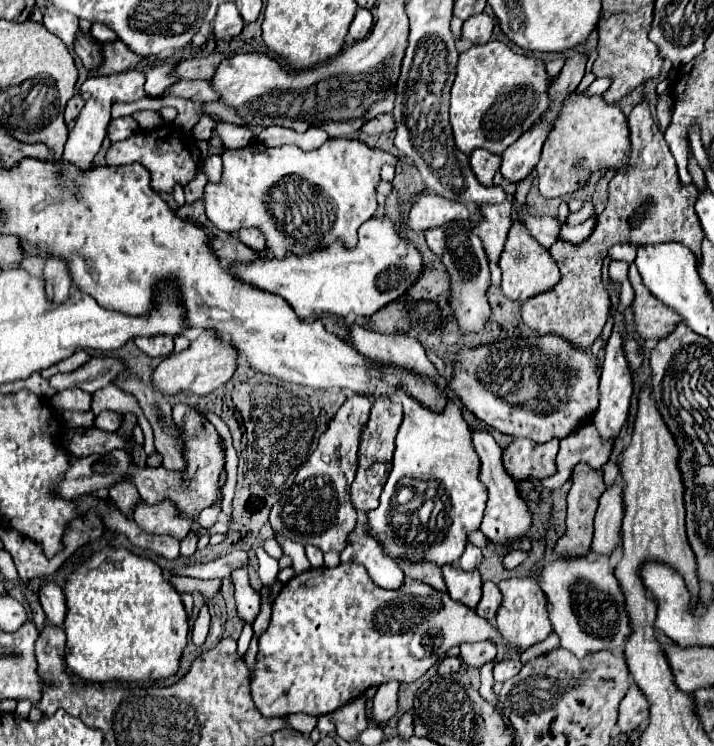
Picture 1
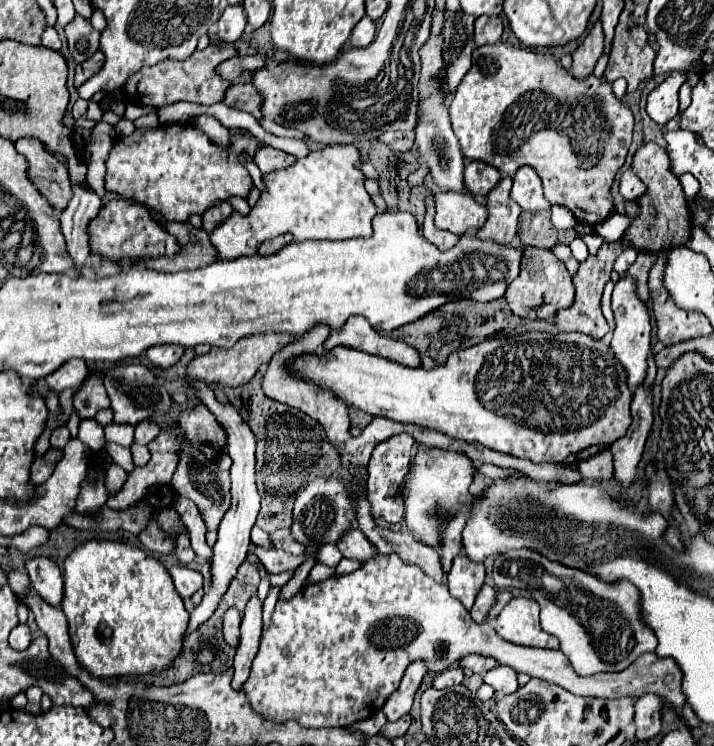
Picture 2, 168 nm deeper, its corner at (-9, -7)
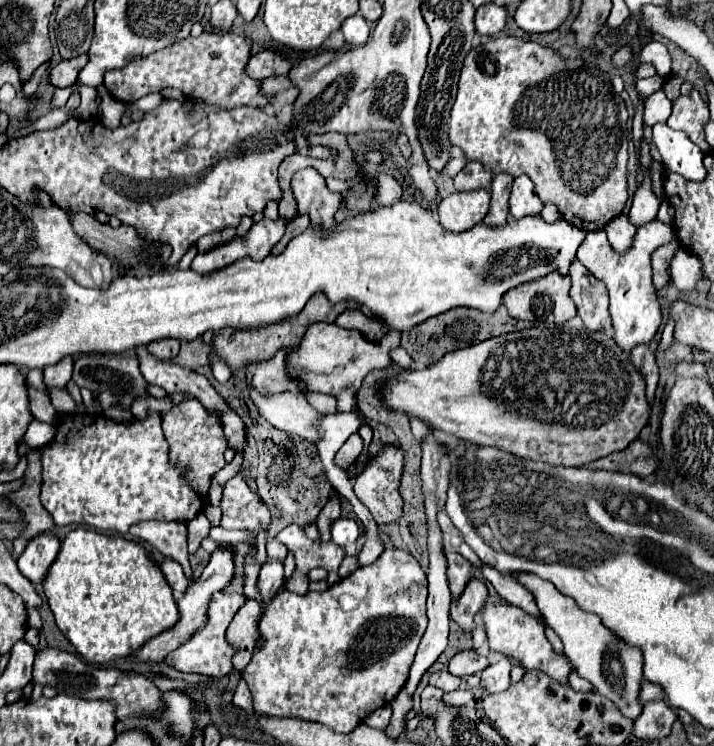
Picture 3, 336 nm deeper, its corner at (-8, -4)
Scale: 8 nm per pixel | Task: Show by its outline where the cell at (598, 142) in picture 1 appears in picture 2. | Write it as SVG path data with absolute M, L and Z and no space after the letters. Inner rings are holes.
M511 43L483 45L473 51L471 69L459 83L449 105L449 119L459 139L461 155L467 161L489 163L511 177L523 165L533 167L543 181L545 199L553 205L567 207L577 223L597 225L615 211L611 185L631 145L633 115L631 109L613 95L611 83L605 79L595 75L575 79L551 55L519 49Z

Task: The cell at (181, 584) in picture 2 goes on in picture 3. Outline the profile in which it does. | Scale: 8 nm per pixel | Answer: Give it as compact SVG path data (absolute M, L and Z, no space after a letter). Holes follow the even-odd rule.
M166 558L160 568L162 568L162 572L164 572L168 584L172 586L172 592L174 592L176 600L178 600L180 594L184 594L186 588L188 588L188 580L186 580L186 576L184 576L184 572L182 572L182 566L180 566L176 560Z

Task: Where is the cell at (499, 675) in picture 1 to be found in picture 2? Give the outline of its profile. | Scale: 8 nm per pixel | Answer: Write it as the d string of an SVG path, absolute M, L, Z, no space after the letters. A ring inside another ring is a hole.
M497 665L493 667L485 677L483 681L487 685L491 685L497 693L515 693L515 689L519 687L517 685L517 673L511 669L511 667L505 667L505 665Z

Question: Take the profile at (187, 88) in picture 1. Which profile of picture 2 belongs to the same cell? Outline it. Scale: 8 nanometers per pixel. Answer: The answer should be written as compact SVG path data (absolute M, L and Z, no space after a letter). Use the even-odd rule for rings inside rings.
M251 83L249 85L231 85L227 89L225 103L233 109L251 113L255 119L263 119L261 101L263 101L263 97L259 95L259 91L255 91L255 85L251 85Z

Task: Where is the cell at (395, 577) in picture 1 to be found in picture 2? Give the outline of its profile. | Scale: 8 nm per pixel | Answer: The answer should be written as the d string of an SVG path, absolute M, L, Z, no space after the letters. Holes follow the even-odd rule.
M359 529L347 531L347 535L343 535L343 539L339 539L337 547L343 553L343 557L347 557L347 559L367 561L375 555L375 547L367 541L367 537Z

